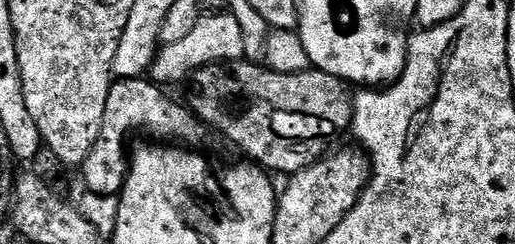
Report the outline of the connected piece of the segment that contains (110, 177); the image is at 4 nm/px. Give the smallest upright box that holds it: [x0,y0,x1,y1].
[80,77,208,195]

